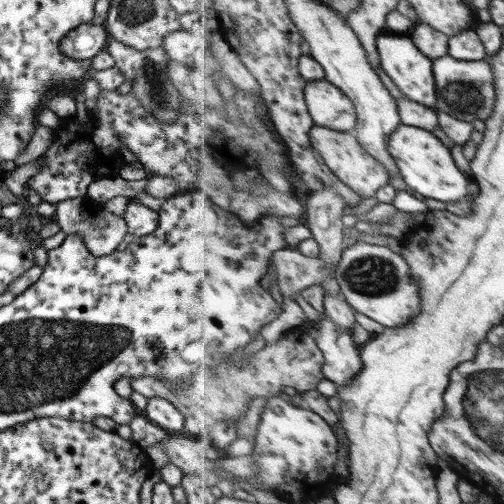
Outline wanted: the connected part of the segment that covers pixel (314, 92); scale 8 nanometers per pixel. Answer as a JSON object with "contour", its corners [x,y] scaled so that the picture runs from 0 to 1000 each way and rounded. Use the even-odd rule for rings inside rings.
{"contour":[[[615,161],[609,198],[625,248],[671,256],[673,262],[704,262],[712,252],[704,200],[657,161]]]}

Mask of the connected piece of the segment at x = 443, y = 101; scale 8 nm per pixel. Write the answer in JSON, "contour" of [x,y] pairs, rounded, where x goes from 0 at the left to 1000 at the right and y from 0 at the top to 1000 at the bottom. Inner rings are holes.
{"contour":[[[889,107],[863,119],[863,147],[871,171],[871,218],[931,242],[966,242],[982,228],[990,175],[984,169],[982,137],[970,117],[917,119]]]}

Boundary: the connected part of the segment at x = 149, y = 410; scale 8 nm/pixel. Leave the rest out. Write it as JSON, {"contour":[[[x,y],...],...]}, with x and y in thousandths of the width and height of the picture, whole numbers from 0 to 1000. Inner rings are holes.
{"contour":[[[296,790],[284,815],[294,833],[337,861],[359,861],[367,849],[369,827],[327,790]]]}

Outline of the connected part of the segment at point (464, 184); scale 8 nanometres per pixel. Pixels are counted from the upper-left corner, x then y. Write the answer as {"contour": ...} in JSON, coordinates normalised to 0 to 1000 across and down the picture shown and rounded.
{"contour":[[[798,246],[792,260],[776,270],[770,298],[796,333],[804,361],[845,393],[887,403],[909,401],[933,385],[929,349],[909,333],[897,298],[861,262],[823,248]]]}

